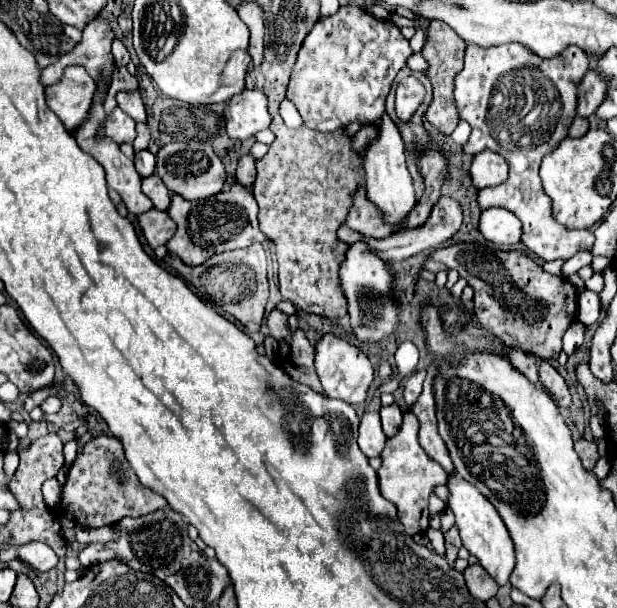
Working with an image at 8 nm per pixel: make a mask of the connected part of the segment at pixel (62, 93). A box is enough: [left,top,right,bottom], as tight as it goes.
[46,66,94,130]

